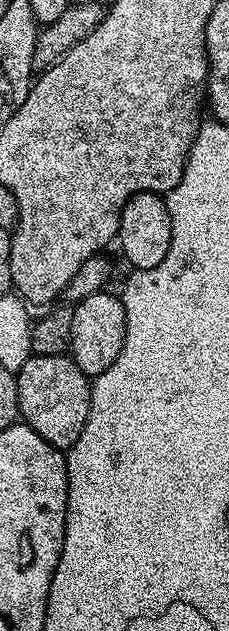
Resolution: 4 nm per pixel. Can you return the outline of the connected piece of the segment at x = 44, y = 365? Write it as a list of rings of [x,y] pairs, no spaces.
[[[66,354],[56,356],[33,355],[18,371],[18,413],[21,421],[30,426],[48,444],[63,452],[70,449],[80,432],[90,411],[91,379]]]

